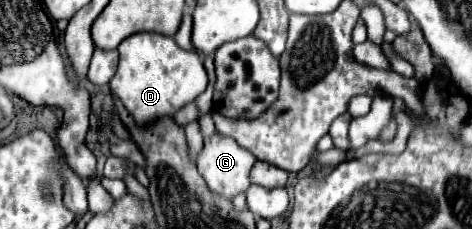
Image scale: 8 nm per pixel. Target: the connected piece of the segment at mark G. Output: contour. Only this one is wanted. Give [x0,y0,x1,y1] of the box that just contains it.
[196,133,256,199]

